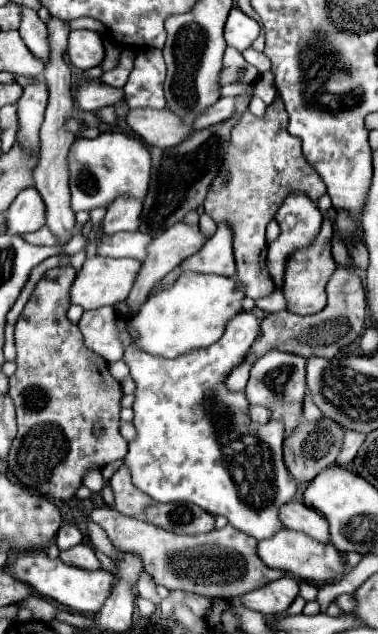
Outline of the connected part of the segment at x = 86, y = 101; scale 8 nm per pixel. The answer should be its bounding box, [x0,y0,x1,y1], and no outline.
[77,81,123,111]

